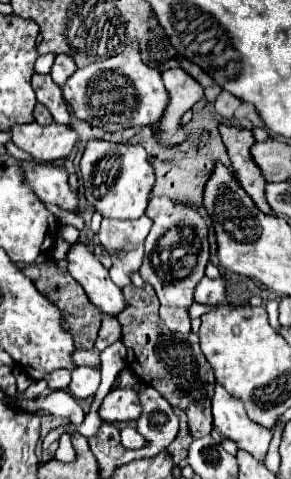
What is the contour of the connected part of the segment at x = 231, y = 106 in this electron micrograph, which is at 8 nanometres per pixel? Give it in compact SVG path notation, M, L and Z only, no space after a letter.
M224 90L220 92L220 96L216 98L216 104L214 104L216 112L218 112L224 120L232 120L232 118L234 118L234 110L236 110L238 106L242 106L242 100L236 98L236 96L230 94L230 92L224 92Z

